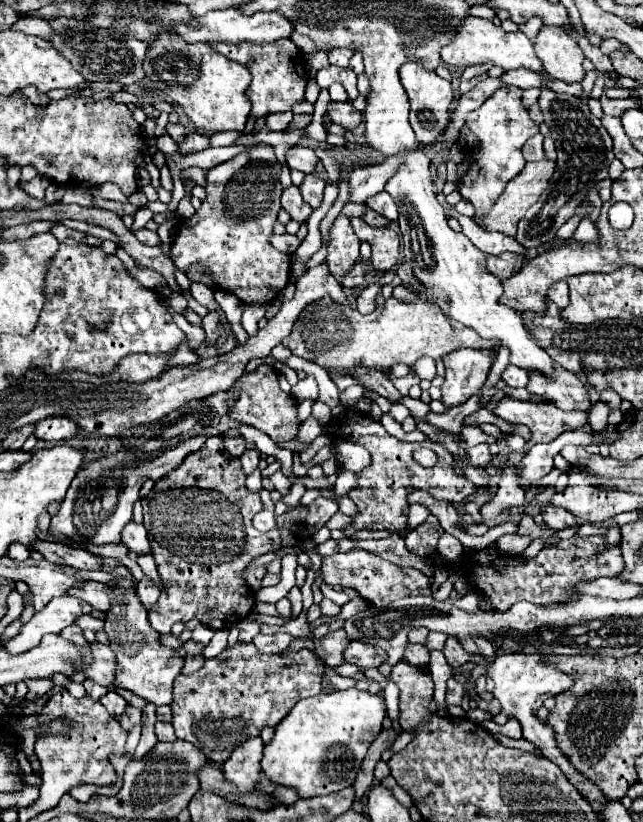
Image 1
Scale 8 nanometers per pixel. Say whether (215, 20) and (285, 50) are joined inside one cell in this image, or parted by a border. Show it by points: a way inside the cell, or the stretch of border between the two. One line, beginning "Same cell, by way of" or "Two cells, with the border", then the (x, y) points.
Two cells, with the border (211, 44), (213, 42), (225, 44), (240, 44), (243, 42), (248, 42), (253, 43), (254, 45), (263, 45), (272, 44), (276, 41), (290, 38)

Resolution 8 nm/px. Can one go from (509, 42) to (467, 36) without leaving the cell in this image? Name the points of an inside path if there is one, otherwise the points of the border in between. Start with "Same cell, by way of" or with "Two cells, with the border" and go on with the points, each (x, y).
Same cell, by way of (492, 40)

